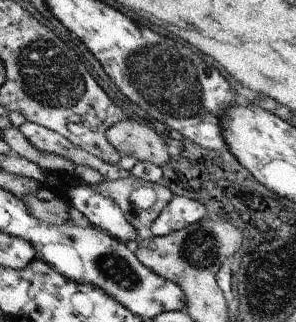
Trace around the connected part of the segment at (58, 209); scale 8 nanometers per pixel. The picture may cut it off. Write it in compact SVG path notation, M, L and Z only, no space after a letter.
M22 194L20 200L28 208L30 216L36 218L38 222L53 225L71 224L68 220L68 208L66 208L65 200L59 196L53 196L49 201L41 201L32 194Z

